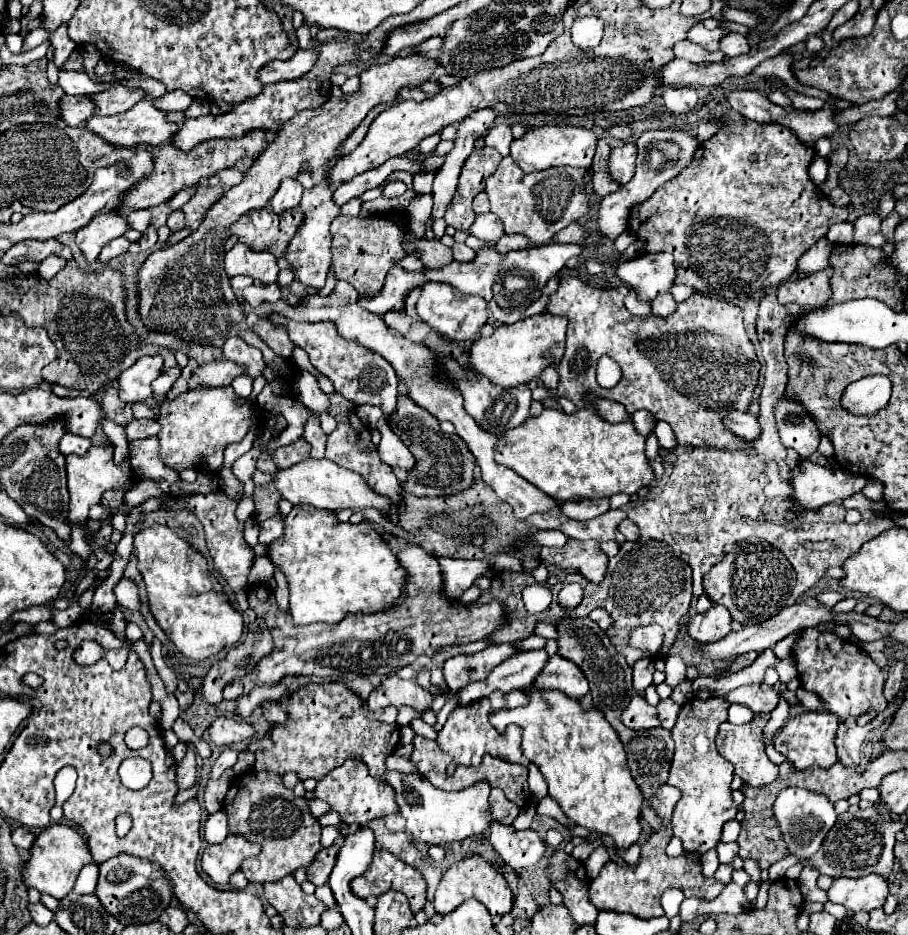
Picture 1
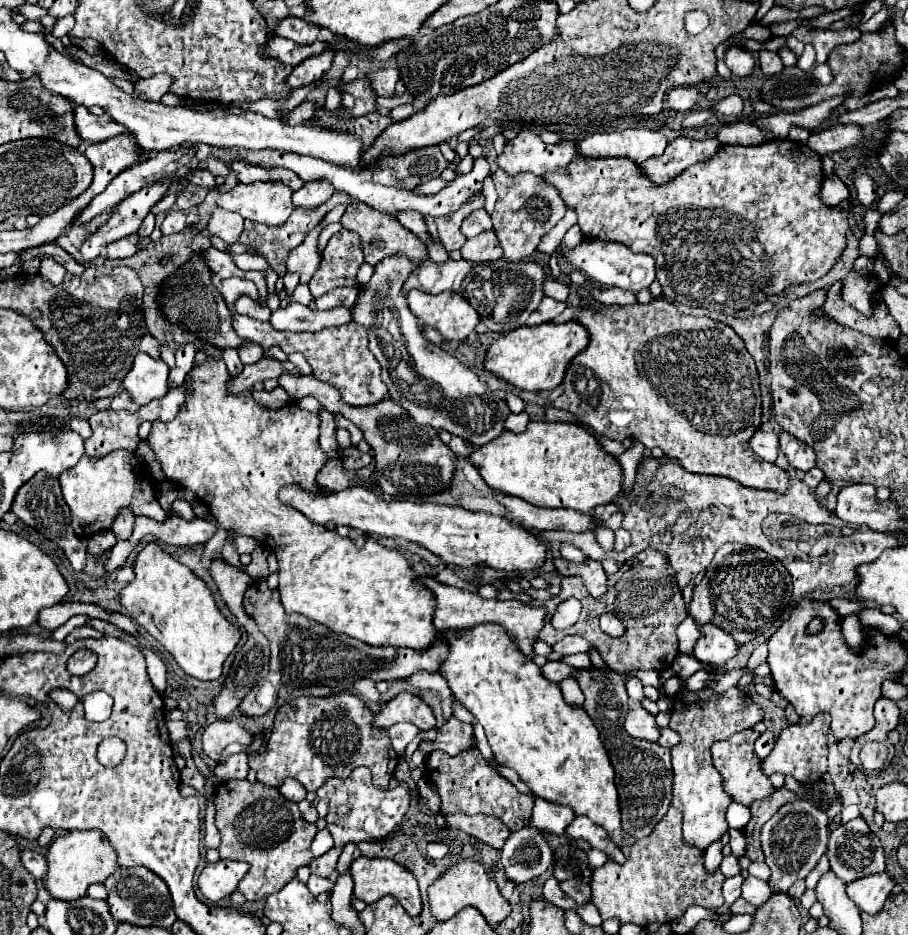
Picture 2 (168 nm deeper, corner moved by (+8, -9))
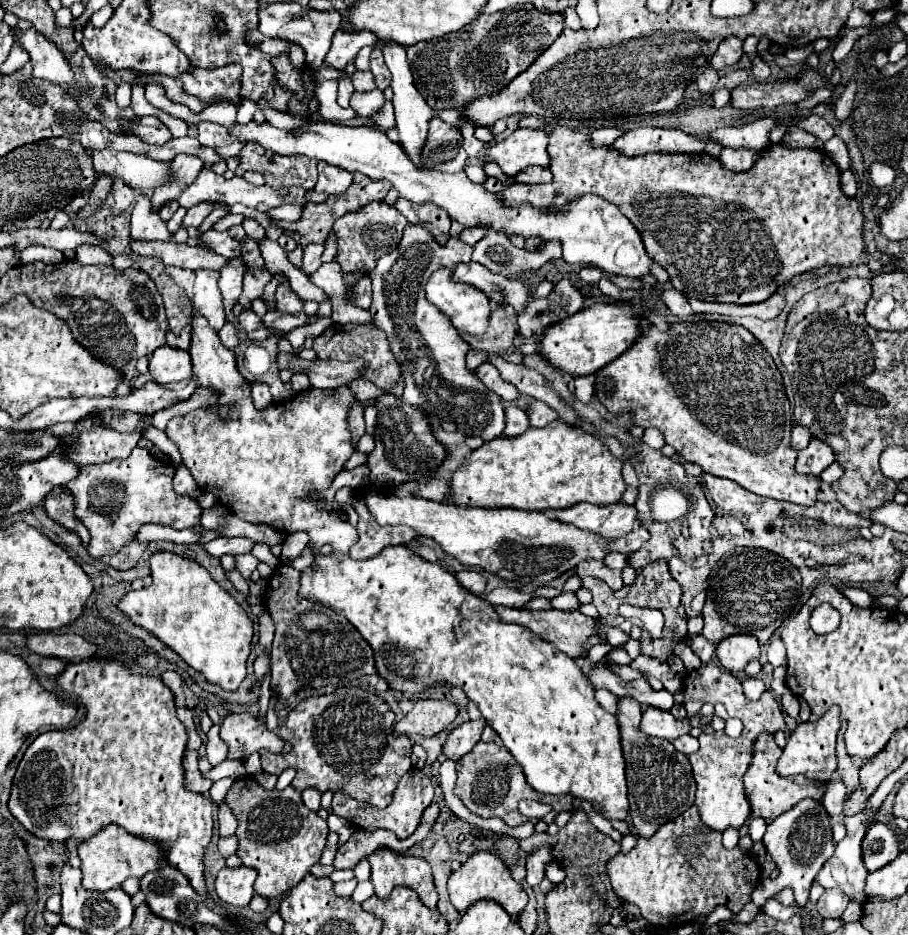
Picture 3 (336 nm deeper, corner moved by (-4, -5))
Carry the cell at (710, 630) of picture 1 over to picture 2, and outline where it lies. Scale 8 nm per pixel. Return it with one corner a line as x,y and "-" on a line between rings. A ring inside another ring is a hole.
700,626
700,638
694,644
694,658
704,664
724,664
736,656
736,642
718,626

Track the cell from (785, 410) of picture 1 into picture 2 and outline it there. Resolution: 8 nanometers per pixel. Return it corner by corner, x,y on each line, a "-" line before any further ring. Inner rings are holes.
780,430
778,436
780,436
780,452
786,456
786,460
792,468
806,472
816,466
816,454
810,446
806,446
792,434
786,434
784,430

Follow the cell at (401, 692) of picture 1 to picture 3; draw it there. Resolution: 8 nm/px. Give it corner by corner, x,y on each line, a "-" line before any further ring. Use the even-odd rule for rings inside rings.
418,700
414,710
406,714
394,730
398,734
420,734
420,736
436,736
446,730
454,718
458,716
458,704
450,700

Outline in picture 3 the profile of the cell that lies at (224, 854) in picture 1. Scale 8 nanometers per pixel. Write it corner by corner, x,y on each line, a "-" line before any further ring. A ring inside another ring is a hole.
240,866
240,868
222,868
218,878
216,878
216,892
218,892
218,898
224,902
224,904
230,904
230,906
248,906
252,896
254,896
254,884
256,880
256,870
252,868
246,868
246,866

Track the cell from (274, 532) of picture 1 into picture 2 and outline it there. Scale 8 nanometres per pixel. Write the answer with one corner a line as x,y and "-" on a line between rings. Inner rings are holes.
236,536
234,542
236,542
240,554
250,554
258,546
258,542
254,538
246,538
246,536

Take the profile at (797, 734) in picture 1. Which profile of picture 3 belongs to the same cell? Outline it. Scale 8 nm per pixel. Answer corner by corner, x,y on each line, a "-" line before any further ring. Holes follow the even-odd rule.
832,706
820,720
816,722
802,722
796,726
796,730
790,734
788,744
778,760
776,772
780,776
796,776
802,774
810,780
828,782
832,772
836,770
836,734
840,730
840,710
838,706

